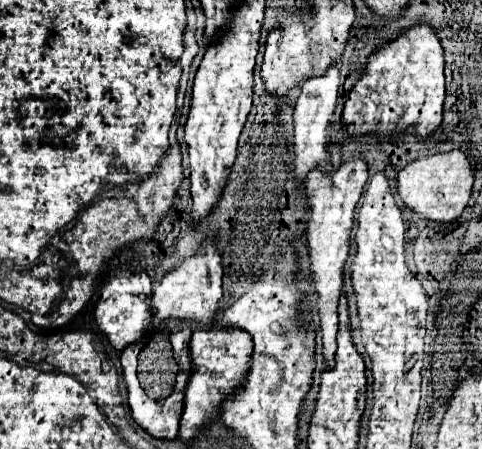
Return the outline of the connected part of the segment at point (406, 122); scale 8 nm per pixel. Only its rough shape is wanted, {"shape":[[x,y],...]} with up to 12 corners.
{"shape":[[428,22],[384,42],[352,86],[350,136],[426,138],[444,112]]}

